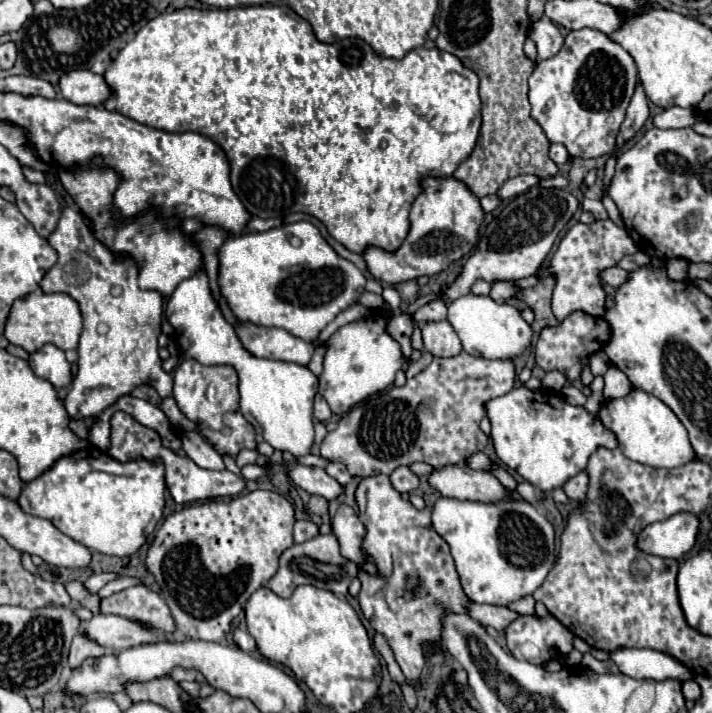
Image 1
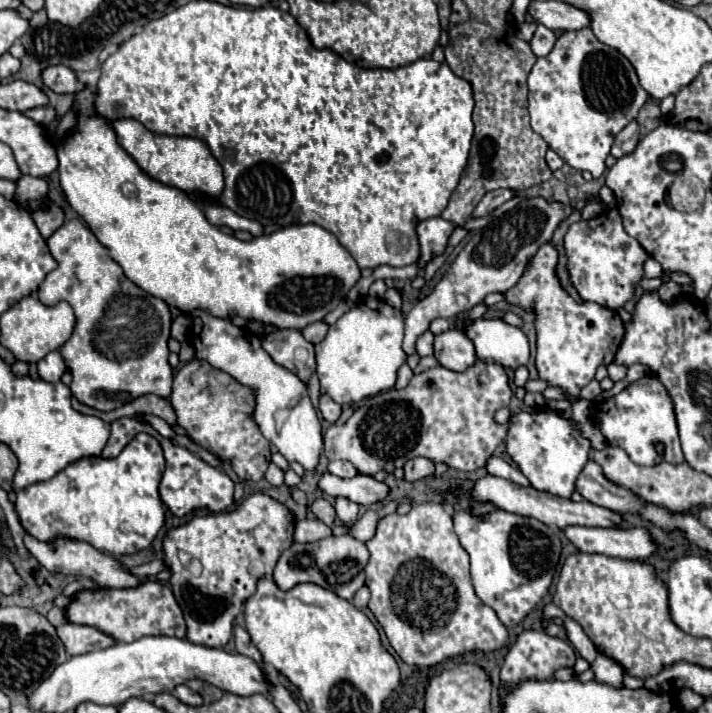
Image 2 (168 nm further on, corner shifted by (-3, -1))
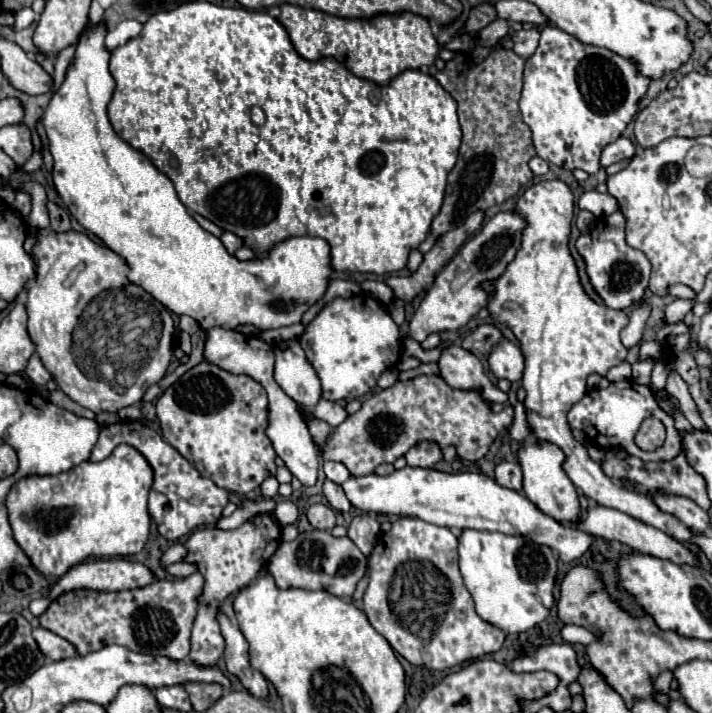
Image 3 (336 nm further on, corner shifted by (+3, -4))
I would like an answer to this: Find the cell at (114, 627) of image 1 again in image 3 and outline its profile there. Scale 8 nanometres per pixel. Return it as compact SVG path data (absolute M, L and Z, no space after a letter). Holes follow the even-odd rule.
M34 628L32 636L38 642L40 652L44 652L46 660L54 660L56 662L56 660L64 660L64 658L74 658L76 656L76 650L74 650L74 646L68 640L60 638L58 634L54 634L54 632L46 630L46 628Z

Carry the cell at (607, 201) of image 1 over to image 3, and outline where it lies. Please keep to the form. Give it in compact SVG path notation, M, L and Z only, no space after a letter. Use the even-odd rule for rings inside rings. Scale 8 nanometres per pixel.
M546 24L536 52L526 60L520 98L520 112L532 130L538 156L566 170L582 168L596 174L602 148L622 136L648 84L650 80L640 76L636 62L606 48L578 44L570 34Z

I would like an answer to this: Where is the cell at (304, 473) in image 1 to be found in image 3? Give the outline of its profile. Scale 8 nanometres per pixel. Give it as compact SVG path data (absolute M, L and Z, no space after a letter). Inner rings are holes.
M404 466L388 476L350 476L342 484L350 504L362 512L386 514L386 516L412 516L424 522L460 528L460 530L488 530L512 536L524 536L536 544L550 546L560 560L572 562L580 558L588 546L590 536L576 526L558 524L532 504L522 492L500 486L494 478L476 472L440 472L434 468L412 468Z

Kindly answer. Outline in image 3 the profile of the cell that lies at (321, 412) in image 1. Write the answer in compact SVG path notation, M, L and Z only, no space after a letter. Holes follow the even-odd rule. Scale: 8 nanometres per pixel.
M322 398L316 404L316 408L314 408L314 416L336 428L336 426L340 426L348 418L348 412L346 412L342 402L330 402L330 400Z

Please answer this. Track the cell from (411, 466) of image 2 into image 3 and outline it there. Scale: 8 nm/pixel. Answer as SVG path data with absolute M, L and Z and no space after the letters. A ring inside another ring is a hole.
M420 442L416 448L410 448L406 452L408 466L420 466L420 468L432 468L438 460L442 460L442 448L440 444L432 442Z

